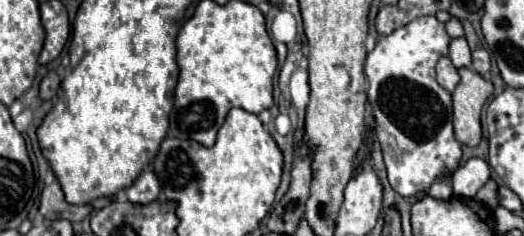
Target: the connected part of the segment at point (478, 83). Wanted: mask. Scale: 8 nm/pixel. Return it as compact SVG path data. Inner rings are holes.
M459 69L461 81L453 91L455 139L475 147L481 141L481 109L493 93L493 83L473 69Z

